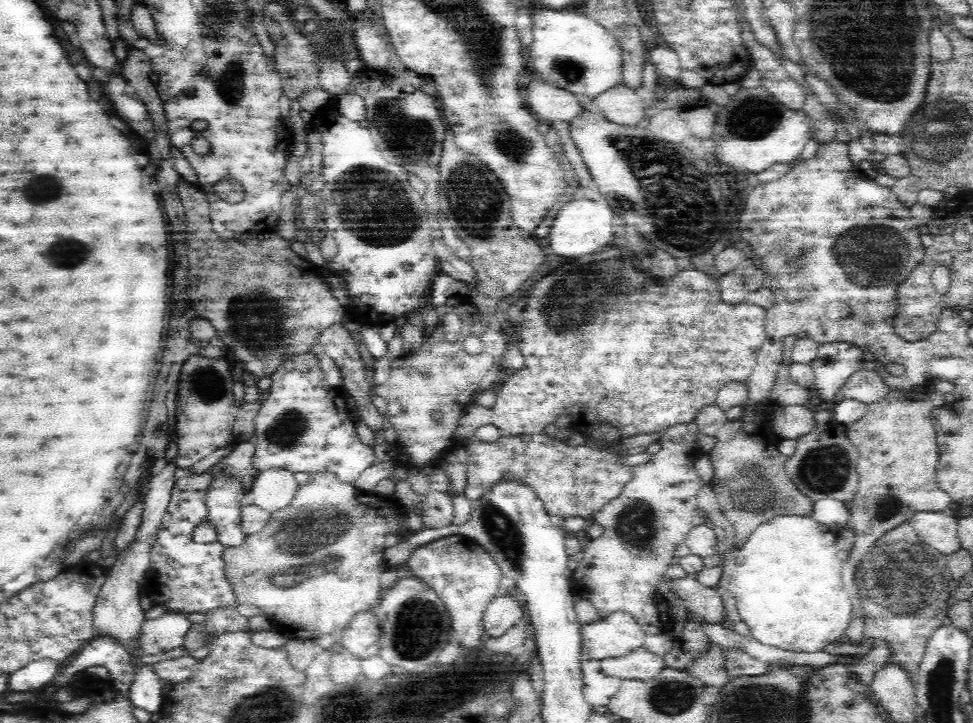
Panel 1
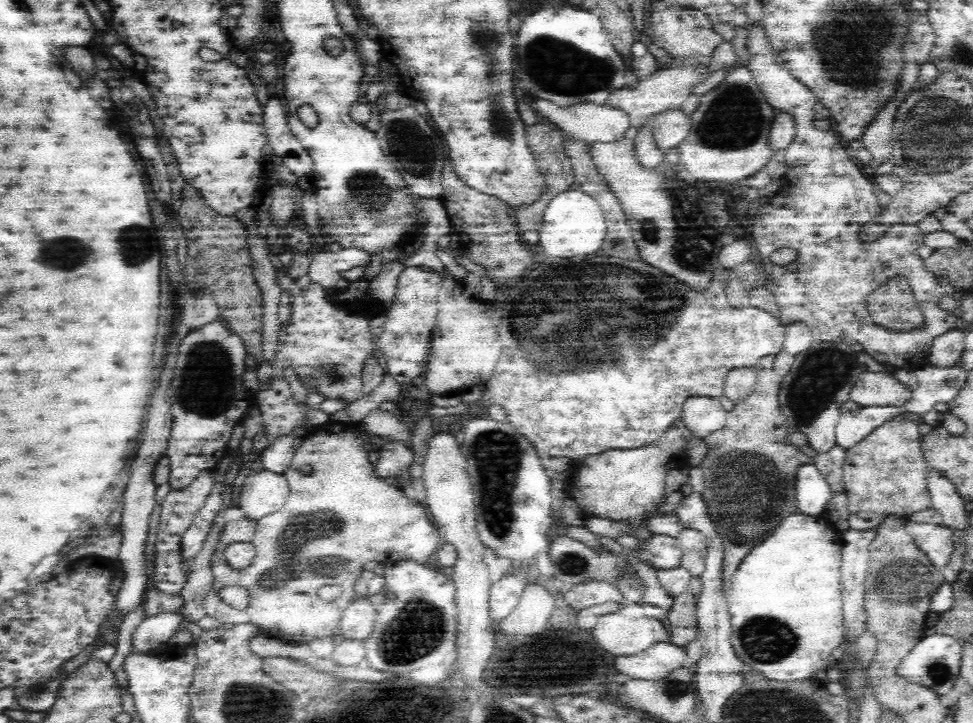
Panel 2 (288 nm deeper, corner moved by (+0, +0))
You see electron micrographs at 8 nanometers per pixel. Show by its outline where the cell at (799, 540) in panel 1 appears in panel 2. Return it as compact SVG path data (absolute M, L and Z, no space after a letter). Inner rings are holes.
M806 514L788 516L764 542L752 548L736 570L726 592L732 622L732 646L752 670L776 682L802 682L828 670L832 650L844 644L844 600L842 600L842 540L826 520Z

